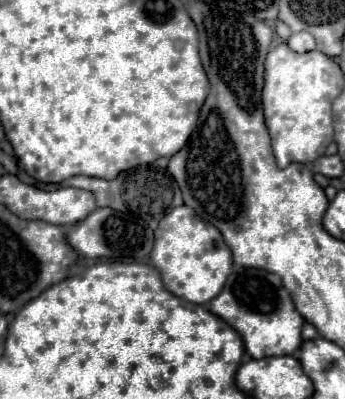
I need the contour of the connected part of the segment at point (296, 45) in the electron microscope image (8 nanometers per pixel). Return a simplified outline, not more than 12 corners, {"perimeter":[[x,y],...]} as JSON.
{"perimeter":[[297,32],[287,40],[295,52],[315,48],[315,38],[309,32]]}

